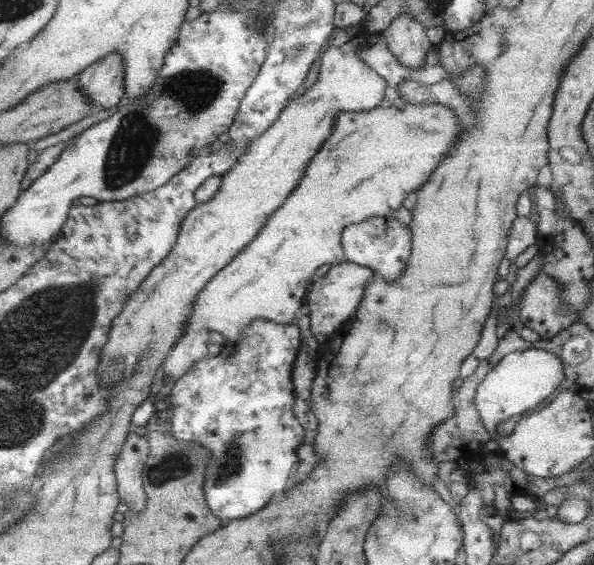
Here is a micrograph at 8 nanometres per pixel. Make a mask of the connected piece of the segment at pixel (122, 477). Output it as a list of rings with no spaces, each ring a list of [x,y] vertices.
[[[130,430],[122,453],[117,457],[118,491],[121,501],[129,510],[144,511],[147,506],[147,493],[143,471],[150,454],[149,442],[145,436]]]

